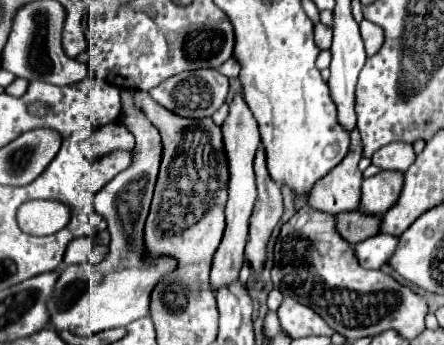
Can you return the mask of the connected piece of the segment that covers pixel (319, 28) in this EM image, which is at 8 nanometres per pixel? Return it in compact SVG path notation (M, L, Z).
M318 23L314 27L314 37L316 37L316 45L320 49L330 49L330 43L332 43L332 29L324 23Z

